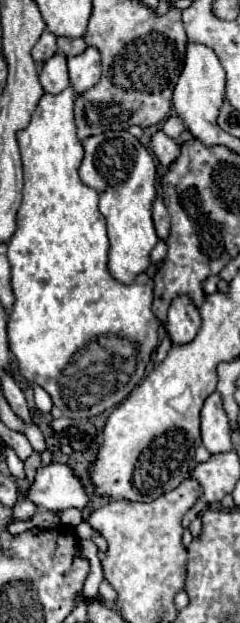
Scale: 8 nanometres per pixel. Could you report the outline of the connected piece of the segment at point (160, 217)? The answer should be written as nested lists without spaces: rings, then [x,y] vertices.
[[[161,199],[153,201],[153,223],[155,223],[159,239],[167,239],[167,235],[169,235],[169,213],[167,213]]]

